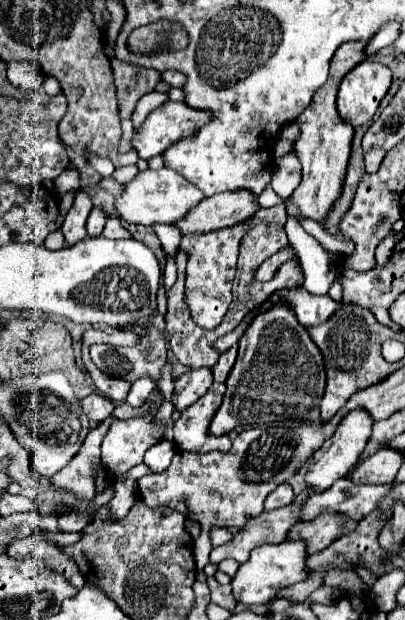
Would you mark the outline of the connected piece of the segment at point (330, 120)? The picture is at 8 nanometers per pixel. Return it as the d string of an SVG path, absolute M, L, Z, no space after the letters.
M347 42L345 46L341 46L341 50L337 50L337 54L331 60L331 70L329 70L329 78L327 78L325 86L321 86L321 90L317 90L309 108L297 118L301 136L295 142L295 154L301 162L301 182L299 182L297 190L291 194L291 198L287 200L287 214L293 216L295 220L299 220L303 216L303 218L311 218L323 226L325 218L329 216L337 198L343 192L343 182L347 176L351 142L353 142L355 130L353 130L353 126L347 126L339 118L335 100L337 100L337 90L339 90L343 76L365 58L363 56L365 46L367 46L367 42Z

